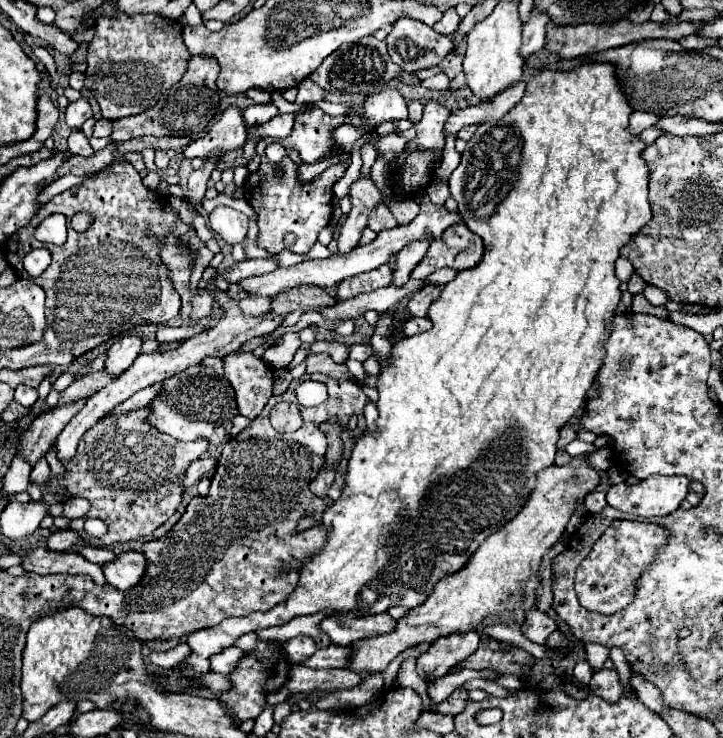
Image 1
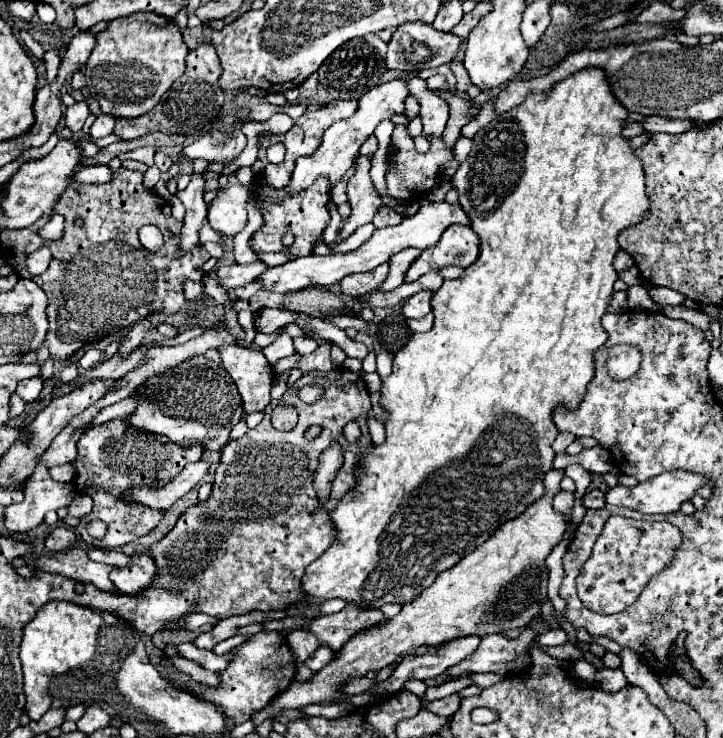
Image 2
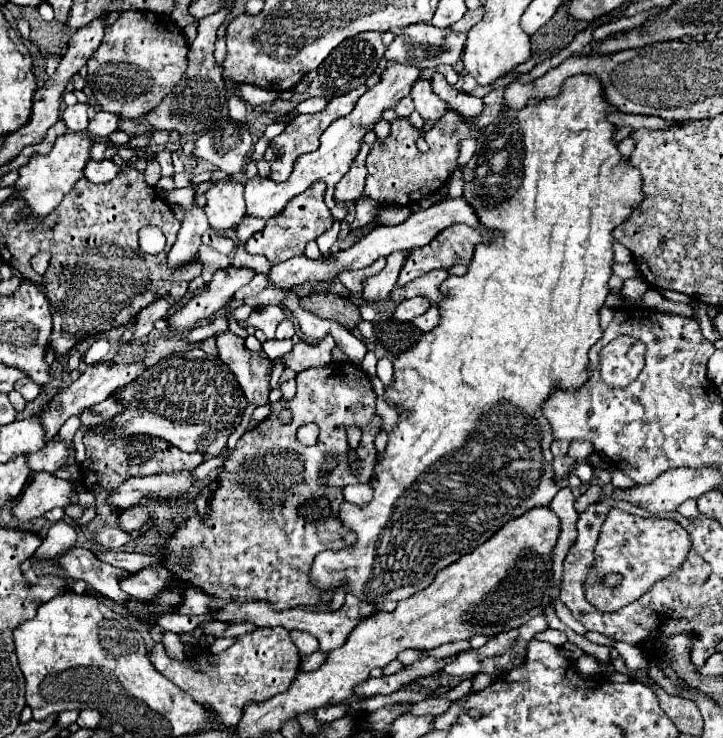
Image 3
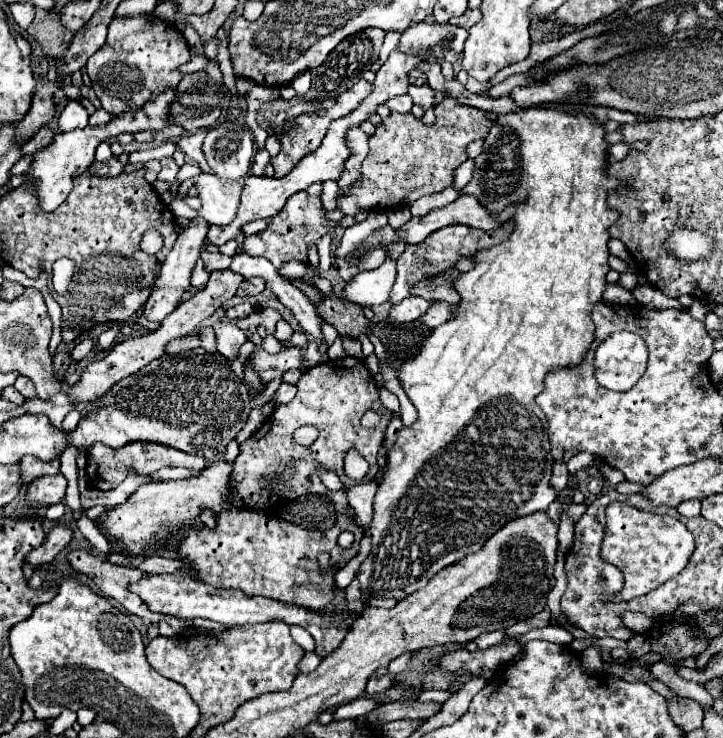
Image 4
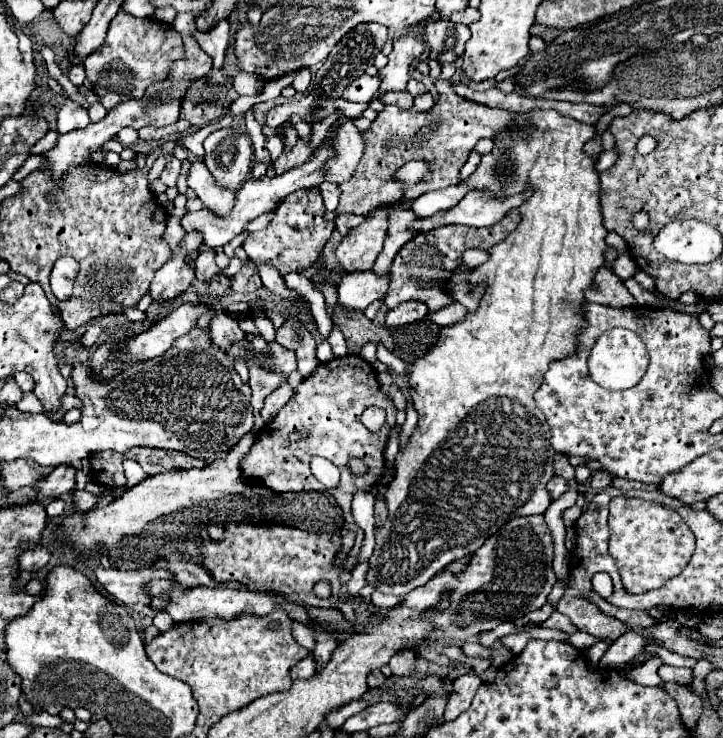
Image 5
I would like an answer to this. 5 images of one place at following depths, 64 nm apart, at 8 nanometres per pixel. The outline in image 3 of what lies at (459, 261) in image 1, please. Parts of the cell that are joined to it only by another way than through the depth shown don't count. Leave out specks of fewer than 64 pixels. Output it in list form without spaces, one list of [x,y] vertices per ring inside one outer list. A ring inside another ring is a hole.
[[[452,226],[440,232],[436,240],[424,248],[414,248],[408,254],[408,260],[400,272],[398,286],[404,286],[406,282],[412,282],[414,278],[434,270],[434,268],[450,268],[456,262],[458,264],[470,264],[474,256],[474,248],[480,242],[488,242],[490,234],[482,234],[476,228],[470,226]]]

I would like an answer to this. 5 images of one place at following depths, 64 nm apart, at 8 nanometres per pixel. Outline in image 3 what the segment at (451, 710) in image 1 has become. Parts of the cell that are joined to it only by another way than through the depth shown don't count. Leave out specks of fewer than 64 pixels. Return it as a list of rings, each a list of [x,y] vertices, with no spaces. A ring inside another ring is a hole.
[[[432,698],[432,700],[424,700],[424,702],[418,702],[410,708],[410,714],[414,716],[420,716],[420,714],[432,714],[432,716],[440,716],[444,714],[448,708],[450,708],[450,700],[446,698]]]

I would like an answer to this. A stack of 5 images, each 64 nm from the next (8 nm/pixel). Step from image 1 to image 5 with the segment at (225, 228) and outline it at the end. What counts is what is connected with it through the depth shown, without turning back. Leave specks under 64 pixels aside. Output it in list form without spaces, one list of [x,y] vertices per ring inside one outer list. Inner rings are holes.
[[[200,160],[192,162],[188,174],[188,186],[198,194],[204,208],[208,208],[208,212],[212,212],[214,216],[228,216],[228,212],[234,208],[236,192],[224,192],[224,188],[216,186],[214,176]]]

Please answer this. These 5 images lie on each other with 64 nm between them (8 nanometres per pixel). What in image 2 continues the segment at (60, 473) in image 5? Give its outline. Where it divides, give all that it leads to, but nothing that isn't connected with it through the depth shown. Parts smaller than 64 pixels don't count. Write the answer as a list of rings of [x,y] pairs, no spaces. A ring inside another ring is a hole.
[[[38,464],[24,484],[24,502],[4,508],[4,526],[12,534],[30,532],[44,520],[46,512],[68,506],[74,496],[76,488],[72,484],[54,482],[48,468]]]

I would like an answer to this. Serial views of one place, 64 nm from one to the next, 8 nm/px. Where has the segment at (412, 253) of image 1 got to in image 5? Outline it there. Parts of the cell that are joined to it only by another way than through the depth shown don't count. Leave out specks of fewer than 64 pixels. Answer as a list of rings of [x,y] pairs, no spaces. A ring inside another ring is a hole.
[[[374,270],[344,276],[338,286],[338,304],[346,310],[366,310],[376,300],[384,300],[390,284],[390,270],[378,274]]]

